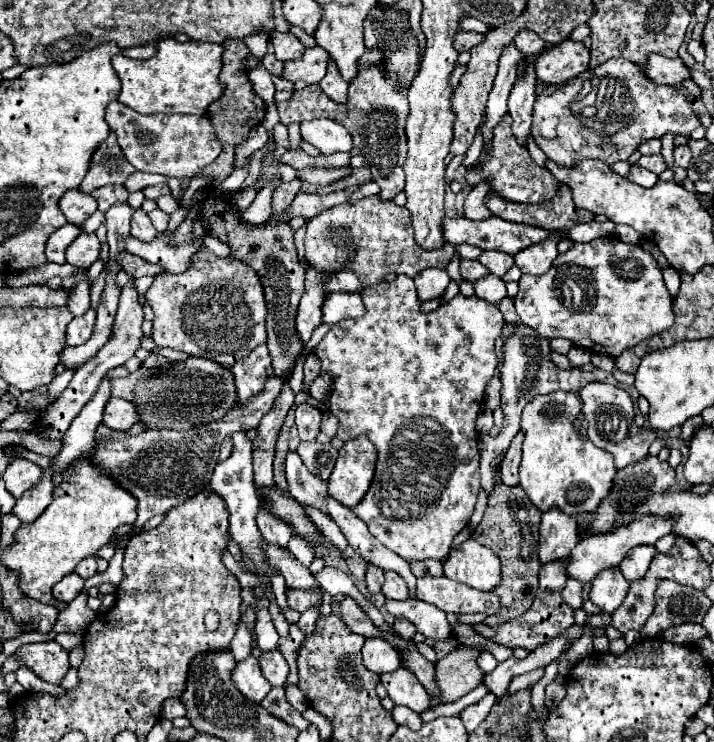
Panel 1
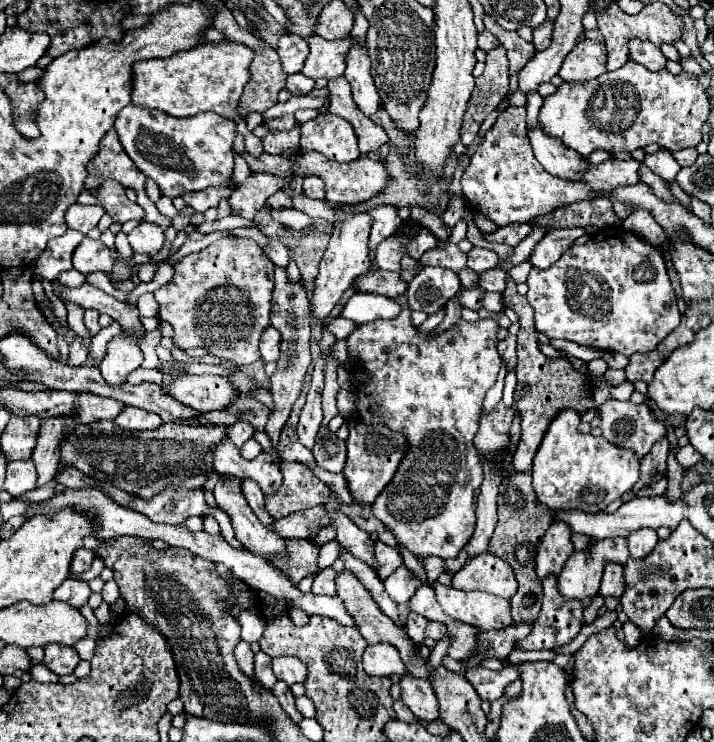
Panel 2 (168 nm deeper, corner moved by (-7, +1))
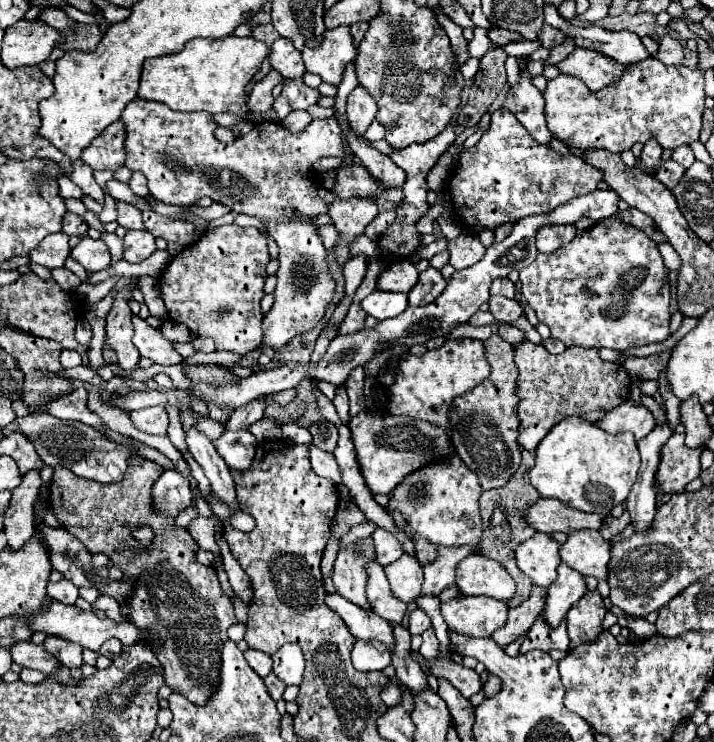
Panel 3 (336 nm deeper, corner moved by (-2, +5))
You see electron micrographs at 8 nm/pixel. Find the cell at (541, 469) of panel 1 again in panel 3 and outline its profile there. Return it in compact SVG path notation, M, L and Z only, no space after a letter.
M566 417L540 441L536 465L528 475L542 497L552 497L572 509L606 517L612 507L624 503L636 481L638 469L640 455L632 433L612 435L582 417Z

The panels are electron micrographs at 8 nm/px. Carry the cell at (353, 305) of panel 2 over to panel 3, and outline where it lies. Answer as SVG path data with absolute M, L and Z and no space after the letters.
M374 291L362 301L362 309L376 317L376 319L388 319L392 315L400 315L408 307L408 295L406 293L386 293L386 291Z

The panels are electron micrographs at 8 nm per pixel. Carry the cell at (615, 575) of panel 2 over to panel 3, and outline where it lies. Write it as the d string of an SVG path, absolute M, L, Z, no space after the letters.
M580 529L568 535L566 543L560 545L560 559L582 575L592 575L596 579L606 579L608 561L610 561L610 543L602 539L602 535L594 529Z

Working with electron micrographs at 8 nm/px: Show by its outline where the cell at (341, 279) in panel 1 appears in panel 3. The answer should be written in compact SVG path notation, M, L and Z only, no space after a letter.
M402 259L398 263L392 263L392 267L388 267L386 271L382 271L378 275L376 287L380 291L400 291L400 293L408 293L410 287L414 287L418 283L418 271L416 267Z

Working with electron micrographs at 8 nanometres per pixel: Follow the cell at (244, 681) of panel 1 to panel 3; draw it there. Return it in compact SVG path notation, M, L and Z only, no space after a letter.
M246 649L244 657L248 661L248 665L264 679L270 671L272 671L272 657L262 653L262 651L254 651L254 649Z

